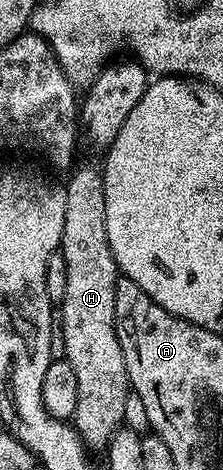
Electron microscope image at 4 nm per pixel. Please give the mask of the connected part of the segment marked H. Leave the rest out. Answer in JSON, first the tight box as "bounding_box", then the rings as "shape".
{"bounding_box":[59,164,131,449],"shape":[[[85,164],[74,167],[64,181],[67,194],[67,214],[63,214],[63,234],[59,251],[67,262],[67,294],[59,305],[59,340],[65,343],[63,358],[75,370],[79,381],[79,406],[75,406],[72,425],[77,429],[86,449],[108,449],[109,440],[122,427],[125,419],[125,403],[131,395],[127,366],[123,362],[123,346],[115,334],[115,286],[118,270],[111,246],[107,242],[107,202],[105,201],[105,178],[100,167]]]}

